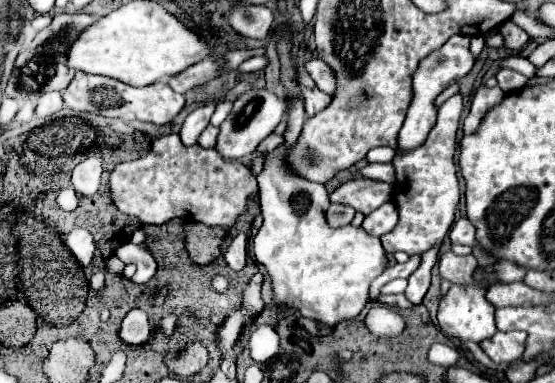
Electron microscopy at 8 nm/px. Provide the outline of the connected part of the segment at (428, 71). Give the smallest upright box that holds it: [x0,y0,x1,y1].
[399,36,475,152]

